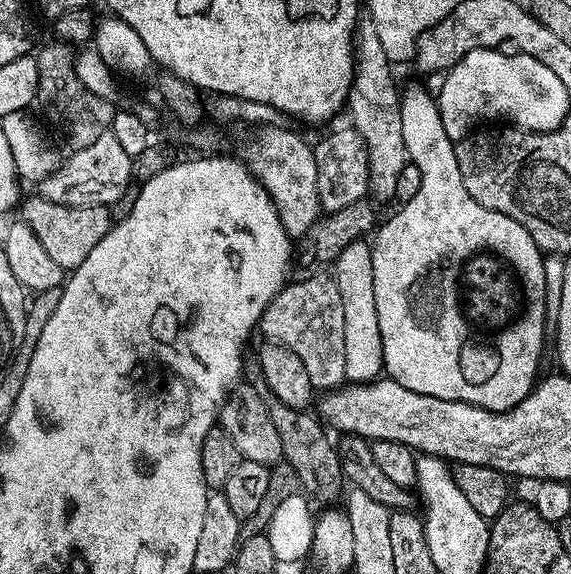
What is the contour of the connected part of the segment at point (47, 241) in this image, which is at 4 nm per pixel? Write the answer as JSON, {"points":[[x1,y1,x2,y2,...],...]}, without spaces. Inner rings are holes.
{"points":[[35,196,21,203,20,211,21,221,30,227,31,232,44,244,48,256,60,264,64,272,72,272,104,240,104,236,111,228,112,219,110,211,104,206,65,206,49,202,48,199,41,196]]}

